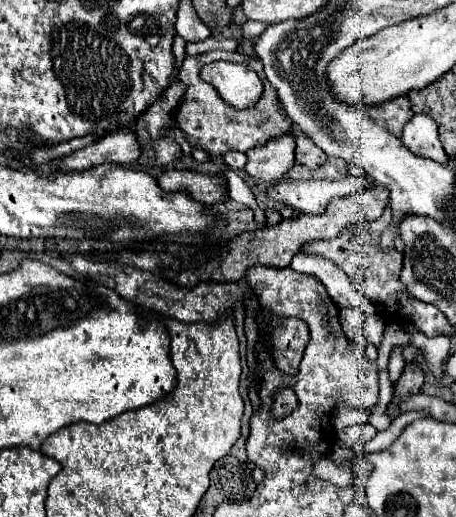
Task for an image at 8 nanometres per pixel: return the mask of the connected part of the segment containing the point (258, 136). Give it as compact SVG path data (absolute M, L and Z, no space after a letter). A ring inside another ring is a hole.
M208 51L208 53L202 53L202 55L186 55L184 63L180 67L178 79L184 81L188 85L188 89L186 89L186 95L184 95L184 101L182 101L180 109L176 113L176 119L178 119L178 125L180 125L186 141L196 149L204 149L212 155L224 155L228 151L242 151L244 153L252 147L266 145L270 139L276 139L280 135L288 135L290 129L292 129L292 121L280 109L276 89L272 89L272 85L268 83L266 75L262 71L262 63L256 57L246 57L246 55L240 55L238 51L234 51L234 53ZM198 57L226 57L226 61L244 63L250 69L254 69L258 73L258 77L262 79L262 83L264 83L264 93L262 93L260 101L256 103L256 107L252 107L248 111L246 109L238 111L238 109L232 109L230 105L226 105L220 99L220 95L216 93L216 89L212 89L212 85L204 83L198 77L198 73L202 69L202 63L200 63Z

